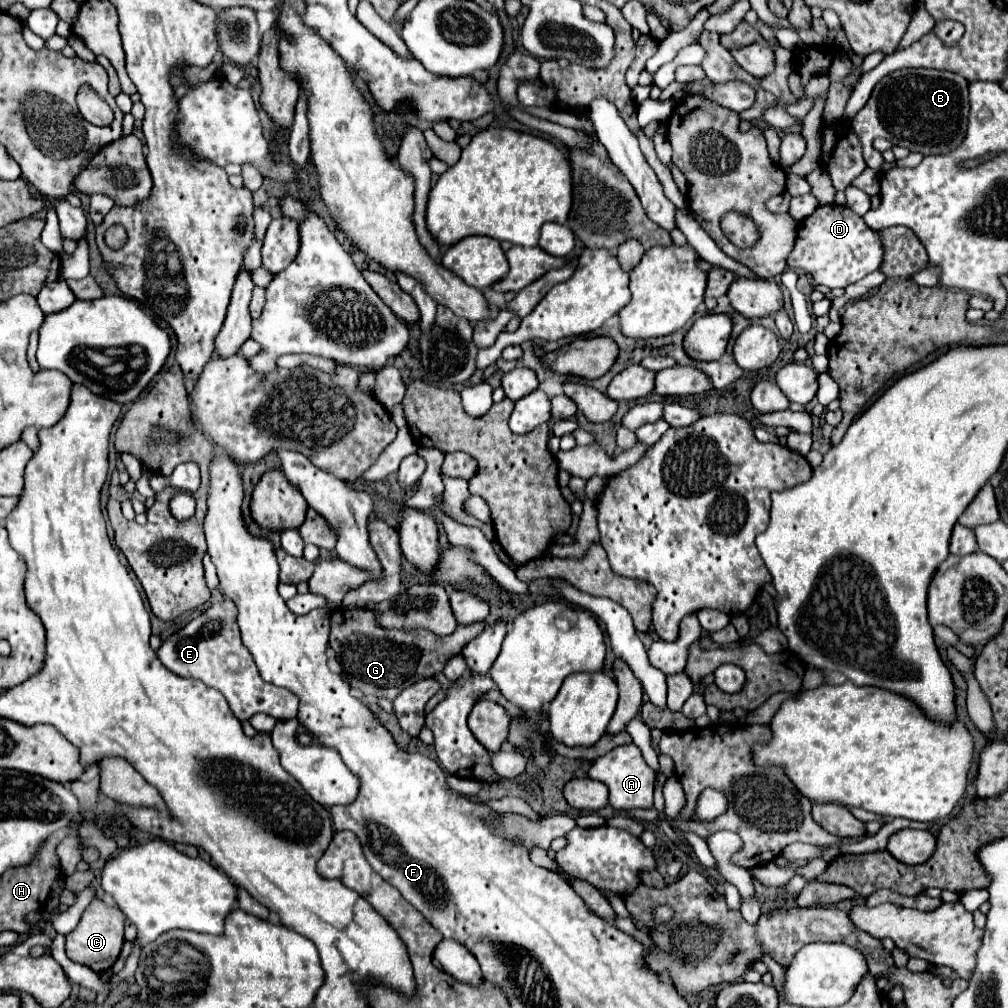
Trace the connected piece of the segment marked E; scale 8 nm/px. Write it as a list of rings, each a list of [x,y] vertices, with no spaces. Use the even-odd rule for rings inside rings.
[[[232,600],[212,604],[206,612],[190,620],[180,632],[162,642],[156,654],[160,656],[160,662],[174,674],[182,678],[202,680],[206,686],[220,690],[238,720],[248,720],[256,712],[270,714],[276,720],[290,720],[298,714],[298,698],[292,692],[268,684],[260,678],[248,648],[240,640],[236,604]]]

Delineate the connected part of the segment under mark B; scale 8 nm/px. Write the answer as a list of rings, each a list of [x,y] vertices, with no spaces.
[[[908,68],[884,76],[870,94],[866,106],[854,116],[852,128],[860,136],[868,166],[880,166],[882,154],[872,146],[876,138],[904,146],[910,152],[942,154],[960,146],[968,124],[968,82],[952,72]]]

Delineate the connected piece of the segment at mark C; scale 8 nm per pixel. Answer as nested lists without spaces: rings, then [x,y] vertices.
[[[94,898],[84,910],[80,924],[66,936],[66,954],[70,960],[92,968],[94,972],[106,972],[118,960],[124,944],[124,922],[126,916],[118,906],[108,906],[100,898]]]

